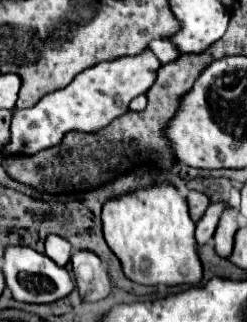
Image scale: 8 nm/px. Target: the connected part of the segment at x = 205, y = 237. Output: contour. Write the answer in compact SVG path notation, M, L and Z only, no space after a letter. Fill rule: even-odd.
M215 202L215 204L211 204L211 206L207 208L205 216L197 222L197 228L195 228L195 240L197 240L199 246L207 244L207 242L213 238L213 232L215 232L215 228L217 228L217 224L219 224L219 218L221 218L221 214L223 214L227 208L229 208L227 202Z

